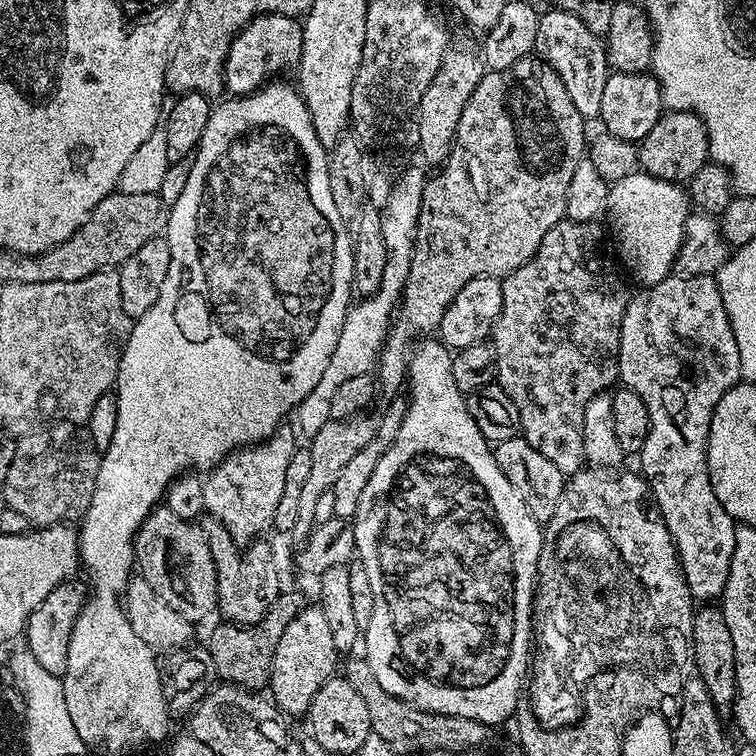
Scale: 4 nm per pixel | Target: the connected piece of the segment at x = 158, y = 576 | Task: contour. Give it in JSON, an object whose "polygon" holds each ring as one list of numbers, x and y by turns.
{"polygon":[[157,506,136,533,136,544,168,544,168,561,164,568,158,561,152,560,142,569,142,575,158,595,170,602,170,607,182,614,182,618,199,622,217,611,216,567,210,546,206,546,206,534,199,523,178,518,178,514,174,514,174,510,167,506]]}

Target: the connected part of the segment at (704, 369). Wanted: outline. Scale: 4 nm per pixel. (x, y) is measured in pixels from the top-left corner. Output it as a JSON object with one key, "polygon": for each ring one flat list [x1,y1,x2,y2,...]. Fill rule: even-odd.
{"polygon":[[670,275,662,282,658,282,649,288,641,287,640,293,633,295,628,302,628,309,622,318,622,334,620,335,620,379,619,383,625,388,634,390,638,398,648,411,648,433,644,439,642,450,638,454,640,460,639,471,642,473,650,493,651,499,656,499,654,505,664,525,672,532,672,540,676,544,676,552,680,555,680,570,684,573,684,581,690,590,693,601,716,602,721,599,726,590,726,578,730,574,730,562,734,554,734,534,738,524,730,514,718,502,718,498,712,489,710,474,708,473,708,435,710,434,710,422,714,418,714,410,718,402,722,402,722,394,726,394,734,385,741,383,740,359,738,358,738,342,734,338,734,330,730,326,730,318,726,314,726,306,722,302,722,294,716,285,715,275,710,276,678,276]]}

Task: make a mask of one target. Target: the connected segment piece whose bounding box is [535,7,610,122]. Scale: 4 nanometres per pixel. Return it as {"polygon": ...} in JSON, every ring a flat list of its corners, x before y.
{"polygon":[[558,7,551,11,545,11,538,22,535,55,546,61,558,78,562,78,562,86,566,86,566,94,570,94,574,110,578,110,585,121,595,121,602,110,602,89,606,87,606,78,610,74,605,41,590,34,574,14,566,14]]}

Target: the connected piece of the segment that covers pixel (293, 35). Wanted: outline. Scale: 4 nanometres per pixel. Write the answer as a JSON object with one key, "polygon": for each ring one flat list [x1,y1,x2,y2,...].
{"polygon":[[265,12,256,16,235,36,224,63,224,84,229,95,251,96,265,84,275,81,279,72,295,69,302,54,303,23,295,16]]}

